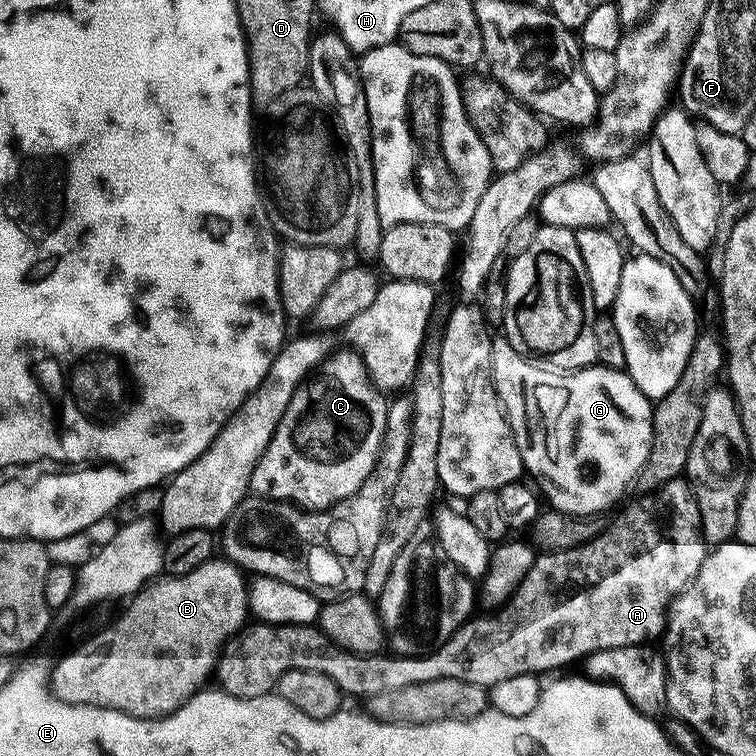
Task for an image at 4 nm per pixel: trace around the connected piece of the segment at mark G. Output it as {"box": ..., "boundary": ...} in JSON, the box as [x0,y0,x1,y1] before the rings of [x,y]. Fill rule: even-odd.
{"box":[492,338,654,518],"boundary":[[[496,338],[492,342],[492,381],[496,383],[496,394],[516,437],[525,473],[536,479],[535,487],[547,503],[548,500],[552,503],[549,505],[555,511],[592,518],[597,515],[595,512],[615,509],[621,503],[620,495],[633,487],[650,454],[654,407],[653,401],[638,390],[627,371],[603,366],[553,370],[514,350],[508,340]]]}

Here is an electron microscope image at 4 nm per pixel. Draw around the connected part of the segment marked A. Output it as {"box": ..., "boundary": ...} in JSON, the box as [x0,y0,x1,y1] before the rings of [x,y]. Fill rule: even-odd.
{"box":[214,479,706,698],"boundary":[[[687,479],[670,480],[655,492],[637,497],[633,504],[625,503],[615,513],[617,516],[613,518],[612,525],[609,528],[601,527],[593,540],[587,540],[573,548],[561,548],[558,552],[537,555],[526,578],[522,578],[522,582],[516,587],[516,593],[503,608],[488,615],[492,617],[486,616],[482,620],[472,618],[461,624],[459,630],[441,648],[429,652],[427,656],[359,656],[336,647],[319,627],[311,624],[252,622],[225,644],[214,673],[215,679],[220,679],[219,687],[231,696],[246,698],[269,695],[275,689],[278,678],[286,674],[286,670],[322,672],[334,678],[336,685],[348,698],[367,698],[386,690],[397,689],[398,686],[438,677],[462,678],[462,682],[474,682],[488,690],[506,678],[518,678],[518,674],[552,672],[575,660],[583,661],[591,652],[652,642],[655,636],[657,639],[663,633],[666,613],[673,597],[698,574],[706,555],[706,541],[700,531],[700,511],[696,495]]]}

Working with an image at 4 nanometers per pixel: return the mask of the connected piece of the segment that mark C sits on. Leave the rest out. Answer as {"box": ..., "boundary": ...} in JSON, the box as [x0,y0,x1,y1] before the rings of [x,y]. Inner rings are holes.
{"box":[250,351,389,510],"boundary":[[[358,351],[331,356],[332,353],[319,365],[315,375],[305,378],[294,390],[290,406],[286,406],[286,414],[282,414],[274,438],[270,438],[270,446],[266,446],[258,466],[254,466],[250,488],[255,495],[293,502],[305,510],[328,510],[358,491],[374,470],[380,457],[380,443],[384,441],[389,401],[384,401],[385,393],[376,387]]]}

